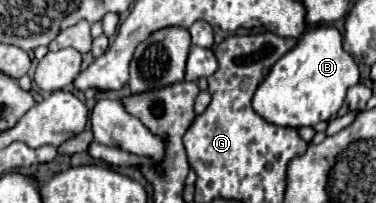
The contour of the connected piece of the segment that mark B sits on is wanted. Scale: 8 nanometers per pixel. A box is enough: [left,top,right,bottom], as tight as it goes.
[252,26,360,126]

